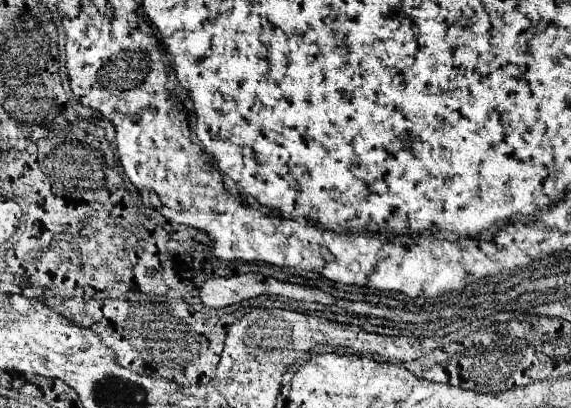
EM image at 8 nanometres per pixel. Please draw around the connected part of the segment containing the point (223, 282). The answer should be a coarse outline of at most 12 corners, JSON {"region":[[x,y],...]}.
{"region":[[261,273],[211,277],[199,299],[221,309],[257,295],[331,305],[335,297]]}

